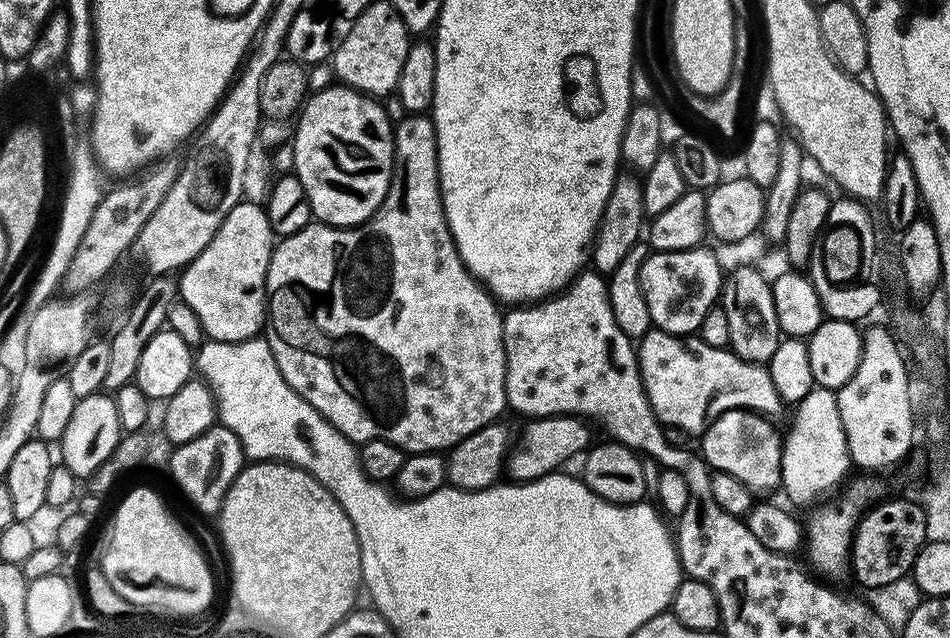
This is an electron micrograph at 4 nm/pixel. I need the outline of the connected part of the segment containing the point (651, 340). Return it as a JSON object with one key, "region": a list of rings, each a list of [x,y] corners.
{"region":[[[653,330],[639,341],[640,375],[644,377],[644,388],[648,391],[648,401],[660,423],[667,428],[678,428],[689,438],[703,437],[710,426],[727,412],[750,411],[773,422],[780,422],[790,405],[778,394],[774,378],[770,378],[767,367],[762,364],[751,364],[728,348],[715,348],[704,340],[692,336],[675,336],[669,332]]]}

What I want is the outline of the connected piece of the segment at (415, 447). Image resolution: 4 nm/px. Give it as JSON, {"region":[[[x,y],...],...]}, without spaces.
{"region":[[[428,114],[422,116],[409,115],[404,119],[408,120],[402,121],[401,124],[399,121],[394,128],[394,175],[391,177],[392,189],[388,191],[386,202],[372,215],[370,220],[360,225],[359,228],[332,228],[329,224],[313,222],[309,224],[306,230],[302,230],[293,236],[283,237],[283,239],[275,245],[272,253],[272,261],[270,262],[270,270],[268,271],[266,337],[268,336],[269,346],[267,345],[267,347],[270,349],[270,356],[276,368],[282,370],[282,378],[285,382],[287,382],[303,400],[310,402],[310,406],[314,406],[314,410],[318,410],[318,414],[322,414],[322,418],[326,418],[326,422],[330,422],[330,426],[334,426],[346,439],[351,440],[353,445],[363,446],[375,440],[381,440],[382,442],[392,443],[395,447],[401,448],[403,452],[409,454],[444,454],[459,446],[466,438],[478,434],[478,430],[482,430],[486,426],[497,423],[497,421],[503,417],[500,415],[502,415],[503,412],[507,413],[509,411],[508,399],[506,398],[506,346],[504,345],[505,313],[502,311],[501,305],[498,303],[496,297],[493,296],[480,281],[475,280],[470,274],[466,262],[462,262],[462,258],[458,254],[458,246],[452,237],[452,231],[450,230],[448,221],[444,219],[444,198],[440,195],[440,147],[438,146],[438,138],[436,137],[435,119]]]}

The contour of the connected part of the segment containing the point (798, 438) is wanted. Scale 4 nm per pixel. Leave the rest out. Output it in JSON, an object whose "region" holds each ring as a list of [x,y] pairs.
{"region":[[[817,388],[795,412],[792,428],[784,438],[782,490],[796,505],[808,506],[842,485],[854,465],[835,391]]]}

